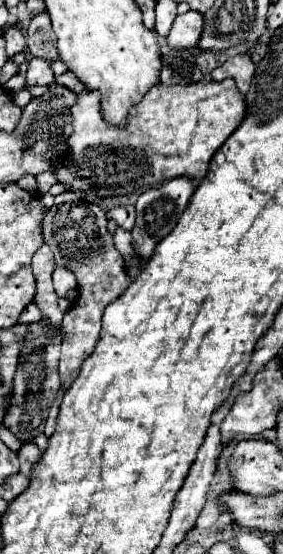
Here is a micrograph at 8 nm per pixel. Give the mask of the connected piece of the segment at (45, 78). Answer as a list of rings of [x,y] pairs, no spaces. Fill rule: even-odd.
[[[32,57],[28,61],[28,73],[26,73],[26,83],[28,85],[48,85],[54,81],[52,73],[52,61],[50,59],[40,59]]]

